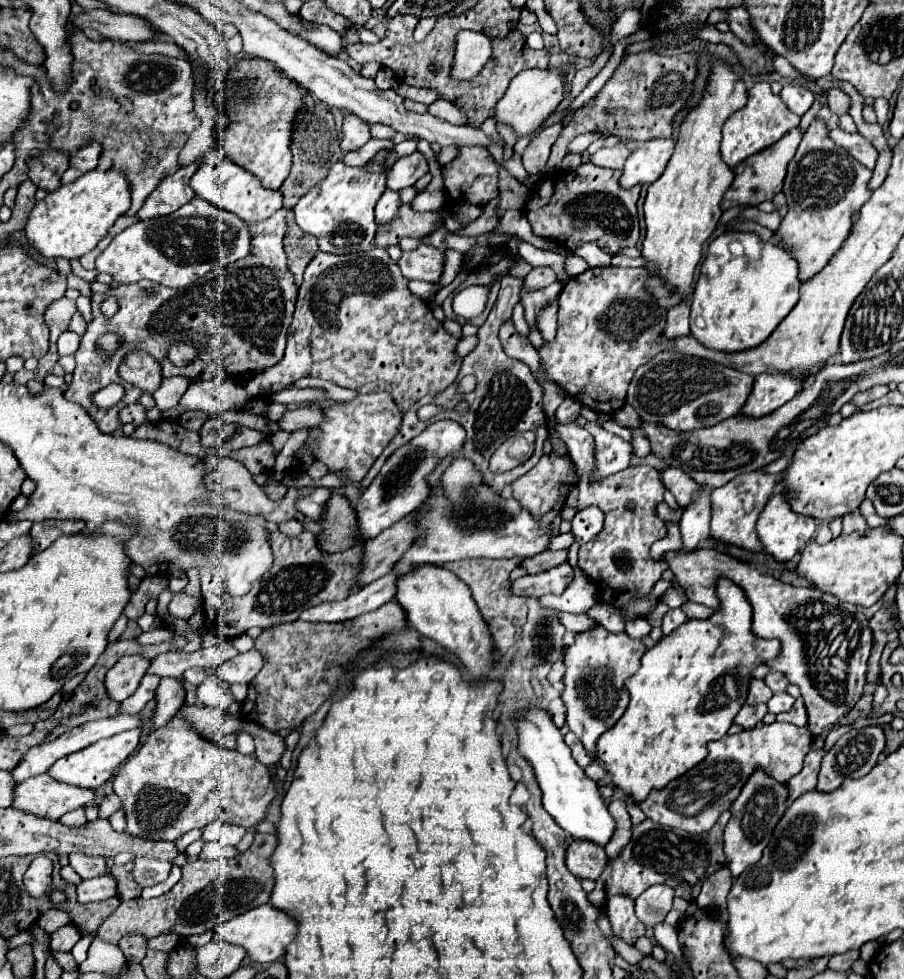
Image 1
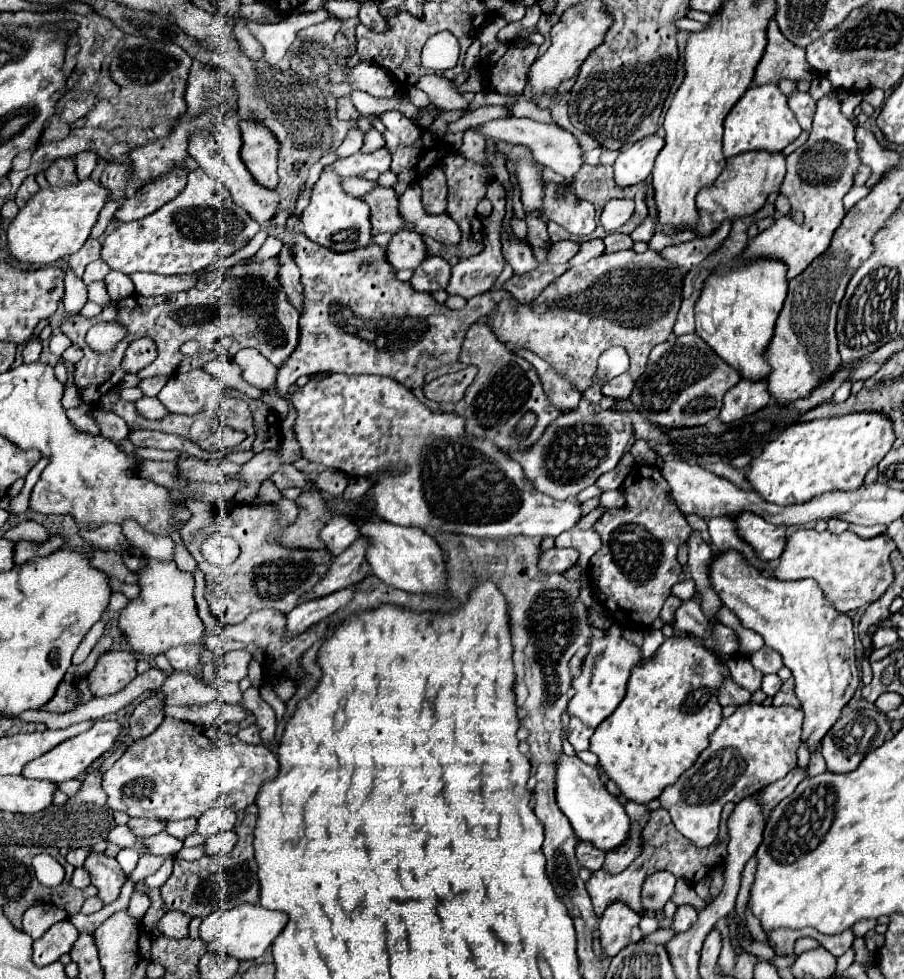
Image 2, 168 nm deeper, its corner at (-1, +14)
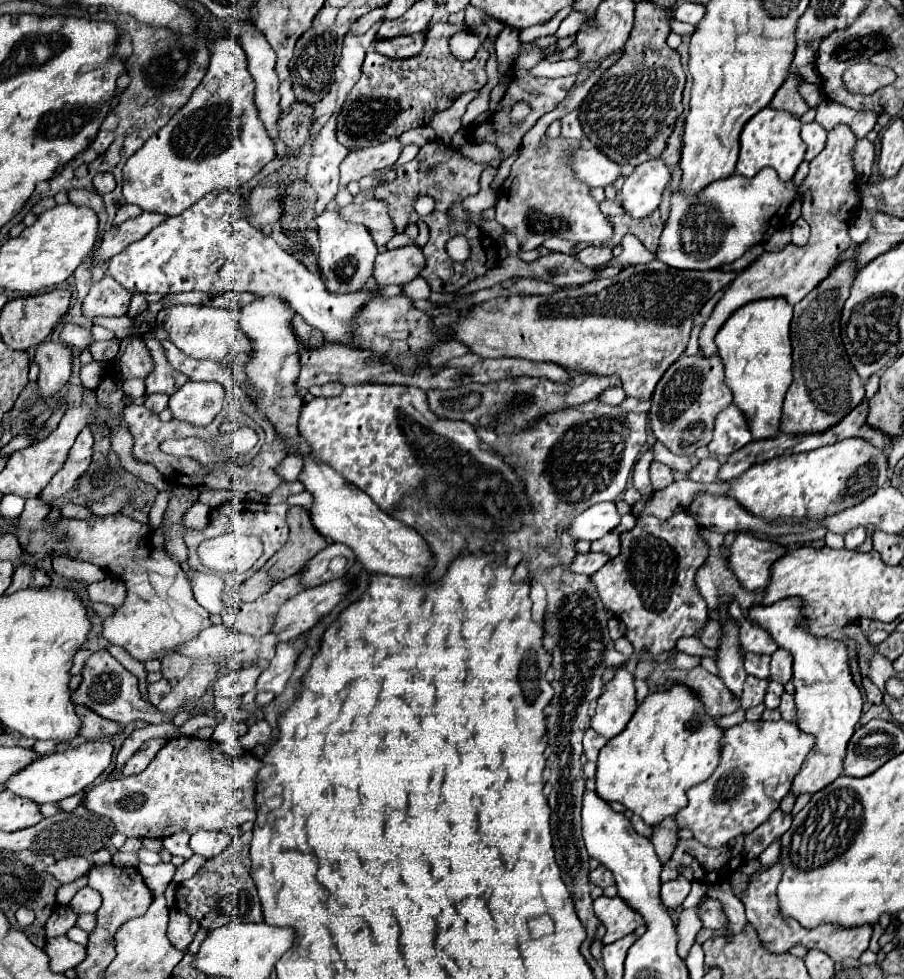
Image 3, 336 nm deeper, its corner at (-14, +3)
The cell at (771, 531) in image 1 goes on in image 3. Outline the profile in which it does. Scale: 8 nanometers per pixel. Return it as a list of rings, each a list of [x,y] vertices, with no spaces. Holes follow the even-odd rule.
[[[738,533],[726,559],[738,583],[748,591],[756,591],[766,587],[768,567],[772,567],[772,559],[778,559],[782,553],[784,547],[776,543],[760,541],[752,537],[752,533]]]

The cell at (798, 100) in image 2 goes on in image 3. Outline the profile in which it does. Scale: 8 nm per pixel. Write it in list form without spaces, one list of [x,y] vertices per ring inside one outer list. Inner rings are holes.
[[[806,123],[802,125],[802,139],[806,143],[806,161],[812,161],[822,149],[824,149],[824,143],[826,143],[826,131],[816,123]]]

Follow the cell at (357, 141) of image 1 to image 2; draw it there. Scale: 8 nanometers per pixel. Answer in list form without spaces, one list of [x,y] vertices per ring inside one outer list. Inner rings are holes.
[[[353,124],[349,128],[343,144],[337,148],[337,154],[339,154],[339,158],[345,158],[345,156],[357,152],[361,146],[363,146],[363,132],[361,132],[361,128],[357,124]]]

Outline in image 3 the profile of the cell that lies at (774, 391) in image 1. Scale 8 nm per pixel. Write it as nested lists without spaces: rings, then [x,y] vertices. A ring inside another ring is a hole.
[[[734,405],[720,411],[714,423],[714,437],[708,443],[708,451],[714,455],[730,455],[750,441],[750,431],[744,415]]]

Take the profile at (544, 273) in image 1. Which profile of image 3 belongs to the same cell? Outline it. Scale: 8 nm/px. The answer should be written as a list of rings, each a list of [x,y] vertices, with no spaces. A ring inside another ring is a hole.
[[[590,245],[586,249],[582,249],[576,259],[588,267],[596,267],[602,263],[608,263],[612,259],[612,249],[608,245]]]

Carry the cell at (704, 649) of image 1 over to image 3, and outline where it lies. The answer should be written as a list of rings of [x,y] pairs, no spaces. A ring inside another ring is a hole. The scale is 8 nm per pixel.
[[[684,687],[656,691],[648,695],[626,729],[616,735],[598,755],[596,793],[606,803],[618,801],[646,825],[658,825],[664,817],[686,807],[686,791],[708,779],[720,761],[722,731],[718,723],[696,707],[696,699]]]

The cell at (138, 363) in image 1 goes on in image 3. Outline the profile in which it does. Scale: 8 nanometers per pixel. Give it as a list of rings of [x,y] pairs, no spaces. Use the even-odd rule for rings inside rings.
[[[142,337],[122,339],[114,369],[116,369],[116,375],[120,375],[122,379],[132,379],[132,377],[144,379],[154,369]]]

